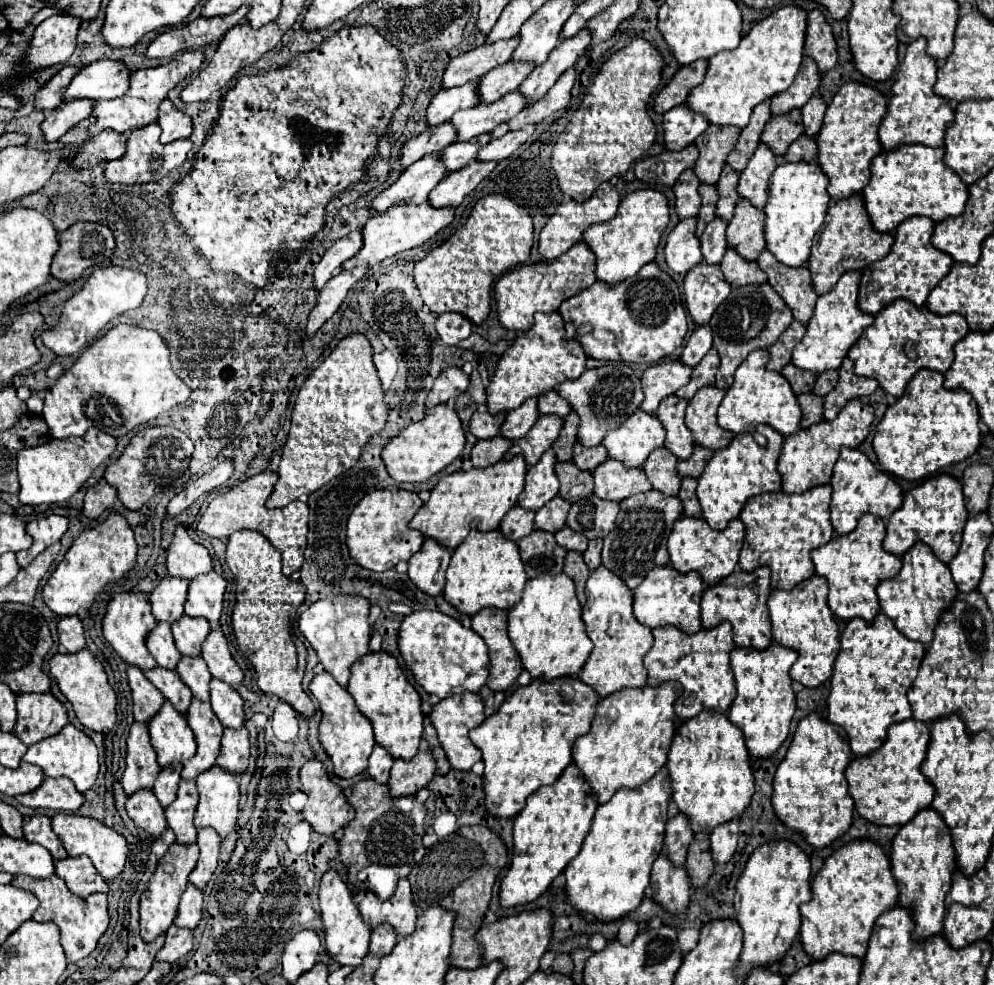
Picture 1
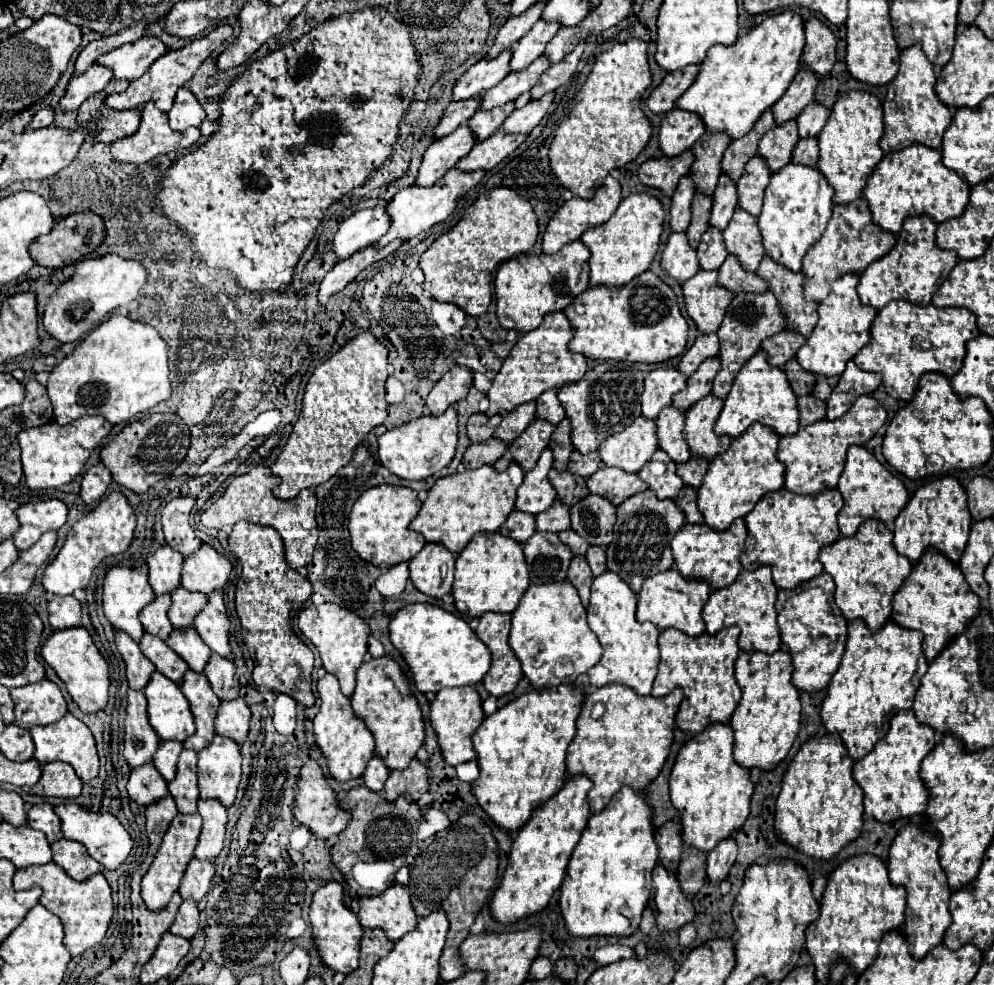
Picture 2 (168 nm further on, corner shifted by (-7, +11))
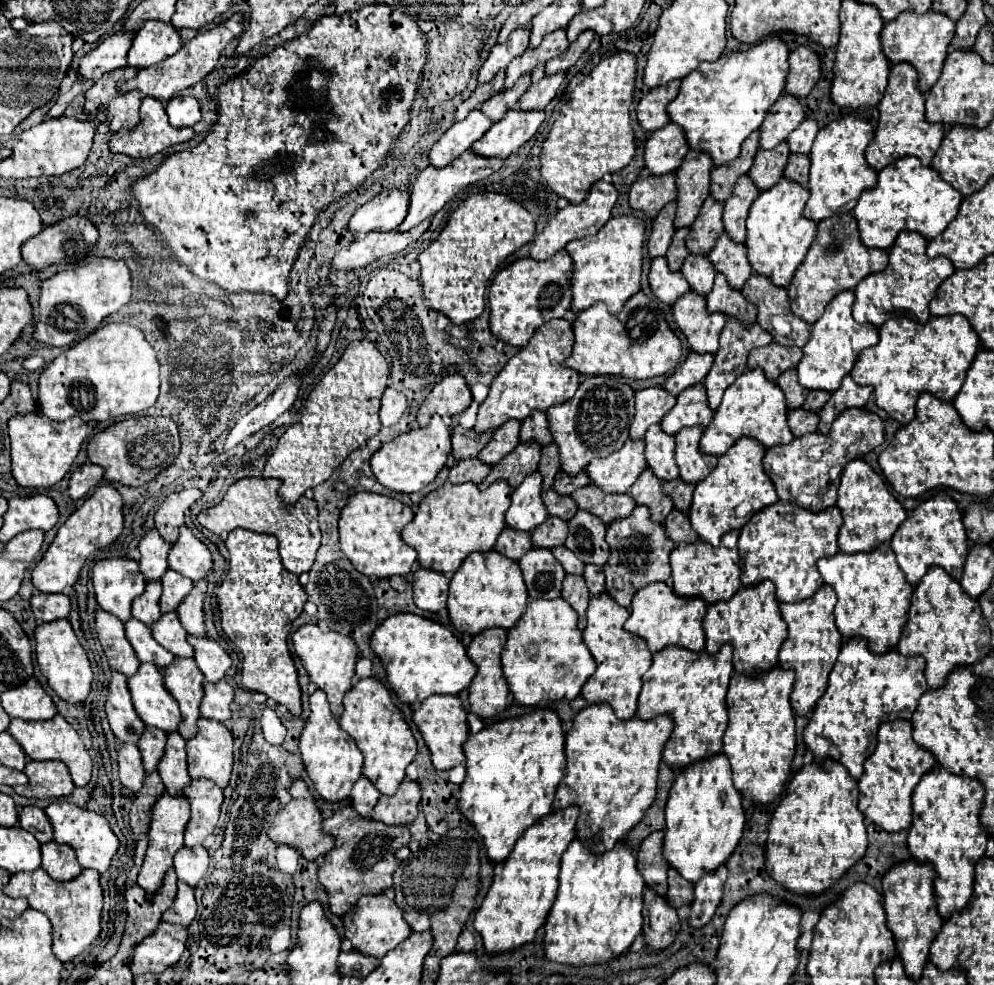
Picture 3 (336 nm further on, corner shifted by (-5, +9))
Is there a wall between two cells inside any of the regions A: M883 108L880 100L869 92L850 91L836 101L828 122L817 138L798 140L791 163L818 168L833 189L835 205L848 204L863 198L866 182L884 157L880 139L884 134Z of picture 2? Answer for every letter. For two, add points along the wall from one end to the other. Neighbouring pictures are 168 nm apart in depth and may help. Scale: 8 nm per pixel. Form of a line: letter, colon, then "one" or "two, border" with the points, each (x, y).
A: two, border (817, 138), (818, 153), (817, 167)

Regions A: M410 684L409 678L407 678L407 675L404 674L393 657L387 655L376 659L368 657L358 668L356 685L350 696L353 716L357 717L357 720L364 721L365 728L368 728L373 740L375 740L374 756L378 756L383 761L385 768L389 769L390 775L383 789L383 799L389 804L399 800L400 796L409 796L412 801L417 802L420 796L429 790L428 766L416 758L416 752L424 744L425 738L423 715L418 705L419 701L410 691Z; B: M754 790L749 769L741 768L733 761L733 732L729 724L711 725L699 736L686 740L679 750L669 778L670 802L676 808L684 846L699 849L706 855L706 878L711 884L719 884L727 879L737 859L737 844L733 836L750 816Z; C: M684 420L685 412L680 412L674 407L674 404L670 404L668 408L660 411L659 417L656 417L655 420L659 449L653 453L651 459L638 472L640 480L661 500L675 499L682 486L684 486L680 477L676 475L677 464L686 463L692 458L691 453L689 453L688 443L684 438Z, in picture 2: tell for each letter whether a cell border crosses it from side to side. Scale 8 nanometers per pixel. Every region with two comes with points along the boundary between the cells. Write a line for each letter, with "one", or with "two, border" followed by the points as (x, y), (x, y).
A: two, border (415, 758), (405, 768), (390, 772)
B: two, border (732, 837), (722, 839), (705, 854)
C: two, border (659, 448), (668, 456), (676, 464)

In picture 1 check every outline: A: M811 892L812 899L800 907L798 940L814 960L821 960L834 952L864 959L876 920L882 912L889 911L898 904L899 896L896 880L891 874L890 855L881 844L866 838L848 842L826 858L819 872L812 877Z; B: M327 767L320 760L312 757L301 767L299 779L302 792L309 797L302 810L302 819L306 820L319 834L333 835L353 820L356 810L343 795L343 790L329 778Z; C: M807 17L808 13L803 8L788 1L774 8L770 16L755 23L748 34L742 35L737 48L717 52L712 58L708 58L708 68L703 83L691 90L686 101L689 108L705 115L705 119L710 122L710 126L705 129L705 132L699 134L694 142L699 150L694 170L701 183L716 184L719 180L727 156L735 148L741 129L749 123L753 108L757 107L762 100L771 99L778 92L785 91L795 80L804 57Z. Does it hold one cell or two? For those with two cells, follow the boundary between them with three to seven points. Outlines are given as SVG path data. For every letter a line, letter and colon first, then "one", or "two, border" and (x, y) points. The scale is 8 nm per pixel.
A: one
B: one
C: two, border (710, 124), (731, 124), (736, 125), (740, 129)

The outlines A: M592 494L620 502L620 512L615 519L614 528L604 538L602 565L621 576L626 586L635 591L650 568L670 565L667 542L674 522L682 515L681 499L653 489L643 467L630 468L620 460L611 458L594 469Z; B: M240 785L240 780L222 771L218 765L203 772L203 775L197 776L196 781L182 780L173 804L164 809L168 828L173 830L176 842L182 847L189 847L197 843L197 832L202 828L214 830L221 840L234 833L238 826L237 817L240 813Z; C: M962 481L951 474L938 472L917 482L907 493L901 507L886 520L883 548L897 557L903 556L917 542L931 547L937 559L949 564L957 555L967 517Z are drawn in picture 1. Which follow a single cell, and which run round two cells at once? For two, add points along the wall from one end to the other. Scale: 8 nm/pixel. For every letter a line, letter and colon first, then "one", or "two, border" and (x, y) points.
A: two, border (652, 489), (629, 495), (619, 501)
B: two, border (196, 781), (195, 787), (198, 794), (198, 802), (193, 816), (193, 825), (198, 830)
C: one

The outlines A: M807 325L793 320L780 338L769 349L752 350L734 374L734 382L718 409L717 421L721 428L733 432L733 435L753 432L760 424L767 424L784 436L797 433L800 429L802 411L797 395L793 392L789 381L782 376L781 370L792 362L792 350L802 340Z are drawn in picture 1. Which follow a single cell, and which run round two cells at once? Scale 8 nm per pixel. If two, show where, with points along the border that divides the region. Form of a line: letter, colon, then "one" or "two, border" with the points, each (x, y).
A: two, border (768, 349), (769, 358), (766, 366), (780, 373)

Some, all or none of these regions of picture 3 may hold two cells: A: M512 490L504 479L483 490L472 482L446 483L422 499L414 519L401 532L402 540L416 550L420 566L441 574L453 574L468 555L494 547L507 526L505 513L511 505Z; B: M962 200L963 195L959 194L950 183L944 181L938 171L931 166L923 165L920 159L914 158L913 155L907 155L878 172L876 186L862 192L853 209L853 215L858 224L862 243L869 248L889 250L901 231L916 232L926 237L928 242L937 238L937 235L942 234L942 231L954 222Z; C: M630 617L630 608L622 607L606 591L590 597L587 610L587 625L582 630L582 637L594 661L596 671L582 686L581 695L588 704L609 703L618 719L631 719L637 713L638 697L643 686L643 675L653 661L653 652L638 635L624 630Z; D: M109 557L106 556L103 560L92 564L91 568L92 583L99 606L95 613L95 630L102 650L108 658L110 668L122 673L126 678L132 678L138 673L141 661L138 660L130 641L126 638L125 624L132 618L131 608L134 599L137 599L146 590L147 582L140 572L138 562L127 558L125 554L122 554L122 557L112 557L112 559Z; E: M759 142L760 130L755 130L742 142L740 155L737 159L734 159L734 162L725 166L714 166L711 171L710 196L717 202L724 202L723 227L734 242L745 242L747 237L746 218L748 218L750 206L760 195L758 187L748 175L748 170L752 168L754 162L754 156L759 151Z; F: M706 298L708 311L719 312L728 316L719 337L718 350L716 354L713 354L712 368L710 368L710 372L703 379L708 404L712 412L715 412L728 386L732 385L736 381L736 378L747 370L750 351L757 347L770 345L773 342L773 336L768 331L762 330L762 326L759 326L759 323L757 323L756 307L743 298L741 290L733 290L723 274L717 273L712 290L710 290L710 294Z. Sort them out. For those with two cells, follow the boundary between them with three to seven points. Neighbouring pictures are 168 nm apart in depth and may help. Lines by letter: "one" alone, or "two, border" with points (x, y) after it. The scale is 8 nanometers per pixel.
A: one
B: one
C: one
D: two, border (98, 608), (113, 614), (124, 624)
E: two, border (747, 174), (742, 174), (736, 180), (731, 195), (724, 202)
F: two, border (728, 317), (736, 317), (744, 324), (756, 322)

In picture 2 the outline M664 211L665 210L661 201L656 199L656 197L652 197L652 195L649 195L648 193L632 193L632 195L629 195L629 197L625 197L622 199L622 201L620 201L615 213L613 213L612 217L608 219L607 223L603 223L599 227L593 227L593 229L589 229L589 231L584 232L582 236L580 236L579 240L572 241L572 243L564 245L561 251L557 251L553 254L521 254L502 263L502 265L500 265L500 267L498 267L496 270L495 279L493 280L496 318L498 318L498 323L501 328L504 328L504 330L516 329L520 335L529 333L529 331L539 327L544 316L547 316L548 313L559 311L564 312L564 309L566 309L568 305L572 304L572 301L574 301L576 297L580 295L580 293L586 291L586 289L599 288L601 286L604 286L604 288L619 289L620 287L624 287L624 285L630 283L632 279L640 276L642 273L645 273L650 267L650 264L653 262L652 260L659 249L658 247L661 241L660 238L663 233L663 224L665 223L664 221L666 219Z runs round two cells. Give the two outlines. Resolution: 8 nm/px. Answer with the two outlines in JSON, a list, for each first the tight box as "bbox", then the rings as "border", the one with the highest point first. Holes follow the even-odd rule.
[{"bbox":[580,193,665,289],"border":[[[632,193],[620,201],[615,213],[599,227],[593,227],[580,236],[590,252],[589,288],[619,289],[645,273],[653,262],[665,223],[665,212],[659,199],[648,193]]]},{"bbox":[493,240,589,334],"border":[[[576,240],[553,254],[521,254],[502,263],[493,280],[496,318],[501,328],[526,334],[537,329],[548,313],[564,312],[580,293],[589,289],[589,257],[586,245]]]}]

